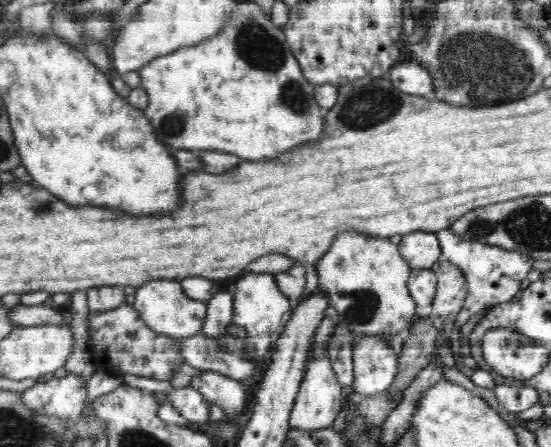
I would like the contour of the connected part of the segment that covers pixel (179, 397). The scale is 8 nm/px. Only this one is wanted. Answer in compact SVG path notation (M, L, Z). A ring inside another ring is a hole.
M192 386L189 388L173 387L167 398L187 420L204 422L209 416L210 402Z

